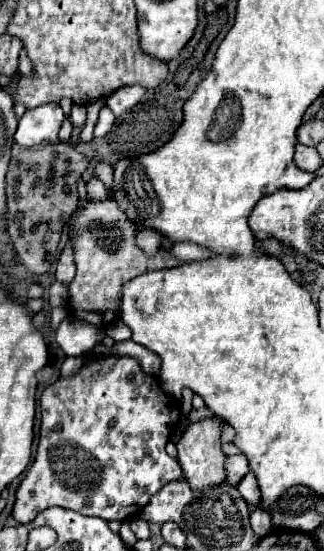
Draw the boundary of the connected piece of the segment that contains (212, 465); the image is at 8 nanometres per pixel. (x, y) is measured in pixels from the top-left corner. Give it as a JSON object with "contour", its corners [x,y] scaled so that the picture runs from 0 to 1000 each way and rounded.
{"contour":[[[657,755],[657,759],[627,759],[614,766],[596,766],[559,799],[546,802],[552,817],[552,842],[565,849],[565,864],[583,875],[590,886],[633,886],[633,882],[664,882],[694,871],[694,824],[682,817],[682,773],[688,762]]]}

